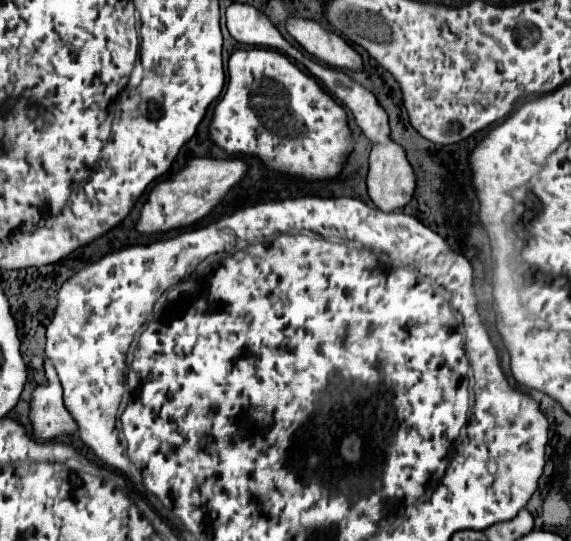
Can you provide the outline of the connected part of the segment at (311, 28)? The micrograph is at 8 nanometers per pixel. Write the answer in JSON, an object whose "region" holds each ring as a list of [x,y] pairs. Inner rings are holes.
{"region":[[[290,18],[286,28],[296,38],[296,42],[320,62],[332,68],[340,68],[340,70],[362,70],[364,68],[360,54],[344,38],[326,30],[322,24],[314,20]]]}

